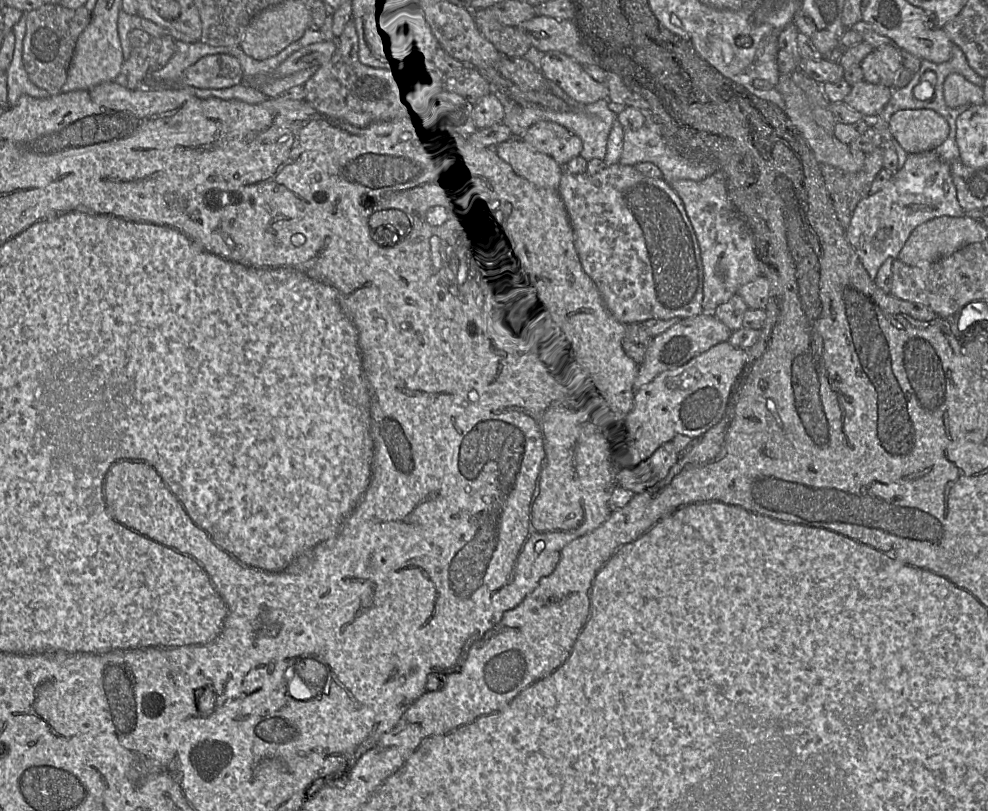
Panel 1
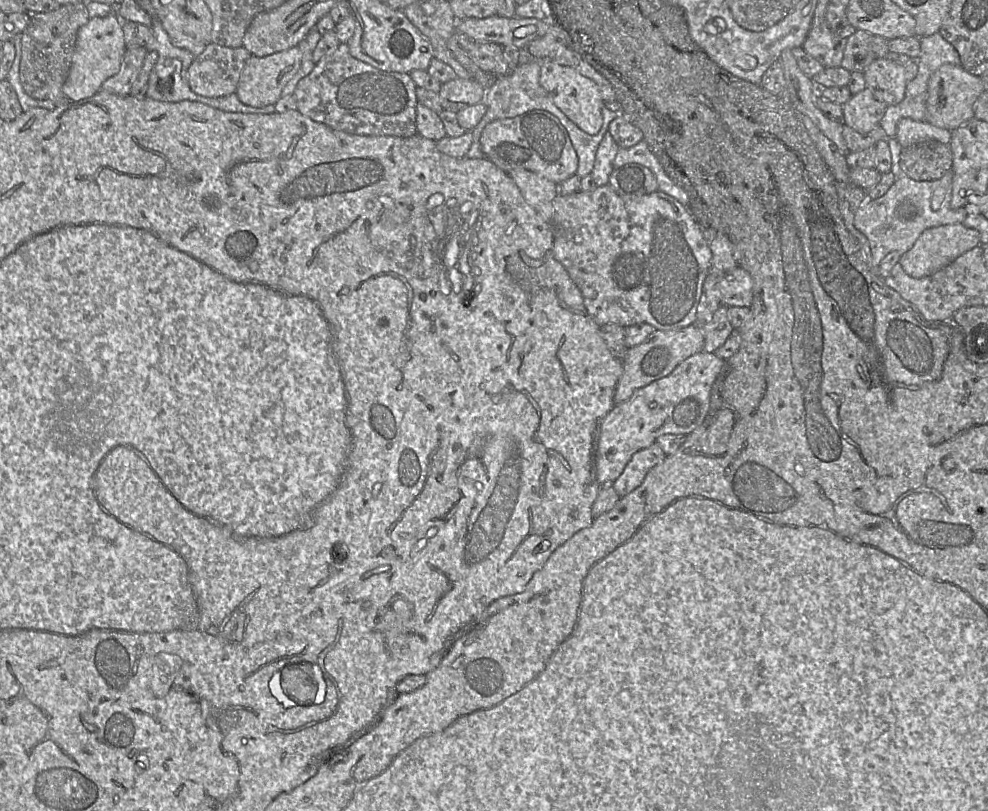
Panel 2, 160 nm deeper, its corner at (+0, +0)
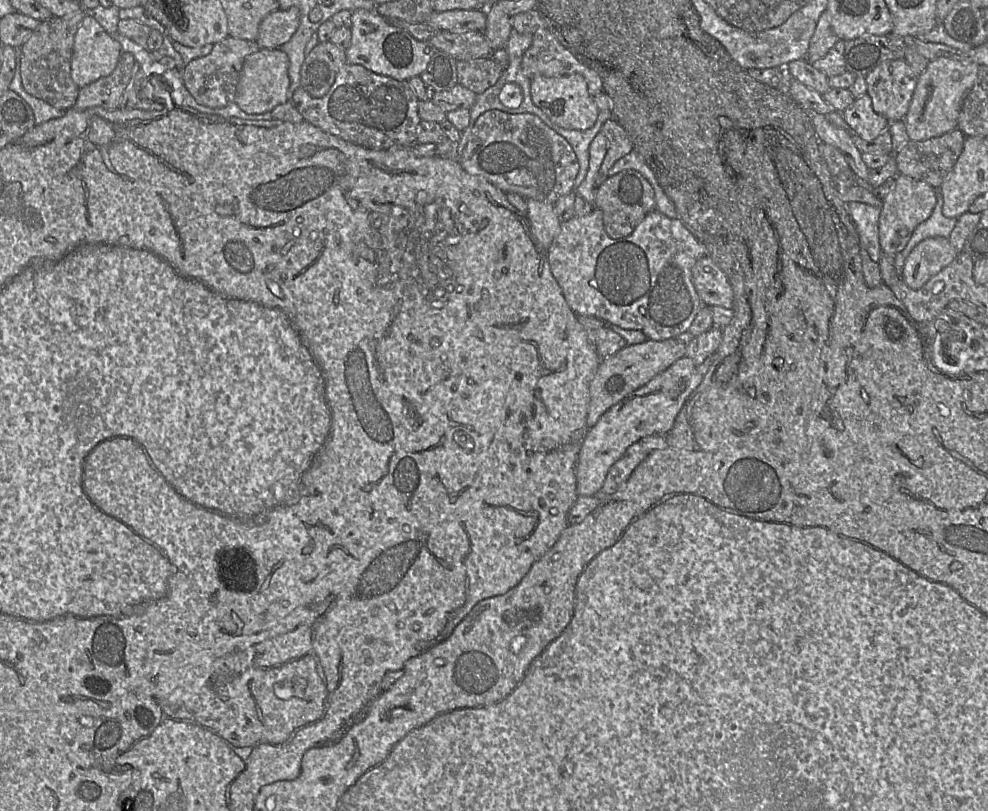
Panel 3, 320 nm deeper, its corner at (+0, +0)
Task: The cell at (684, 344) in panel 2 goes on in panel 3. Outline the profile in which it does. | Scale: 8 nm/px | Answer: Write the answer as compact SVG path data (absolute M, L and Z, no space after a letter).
M676 337L661 341L647 339L642 343L626 345L625 348L614 355L601 359L589 387L590 400L586 418L588 429L592 428L613 405L648 383L676 360L685 357L685 353L686 337Z

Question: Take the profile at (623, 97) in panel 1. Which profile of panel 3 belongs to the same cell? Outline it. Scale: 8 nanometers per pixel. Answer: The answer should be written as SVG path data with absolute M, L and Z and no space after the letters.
M549 27L539 28L533 34L532 43L522 58L522 70L531 79L539 76L560 77L575 73L580 74L585 78L592 97L604 92L603 82L598 73L579 61L569 49L560 43Z

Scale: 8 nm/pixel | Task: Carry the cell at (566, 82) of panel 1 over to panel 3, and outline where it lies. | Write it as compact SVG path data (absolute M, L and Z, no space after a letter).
M569 74L560 77L534 77L531 79L531 98L557 126L567 130L591 129L598 118L598 109L594 97L588 91L585 78L580 74Z

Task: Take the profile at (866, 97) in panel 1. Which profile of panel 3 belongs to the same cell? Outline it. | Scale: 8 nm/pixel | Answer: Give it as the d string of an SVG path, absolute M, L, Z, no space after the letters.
M866 93L842 111L842 116L850 128L865 141L877 138L882 132L888 130L890 122L876 113L872 100Z

